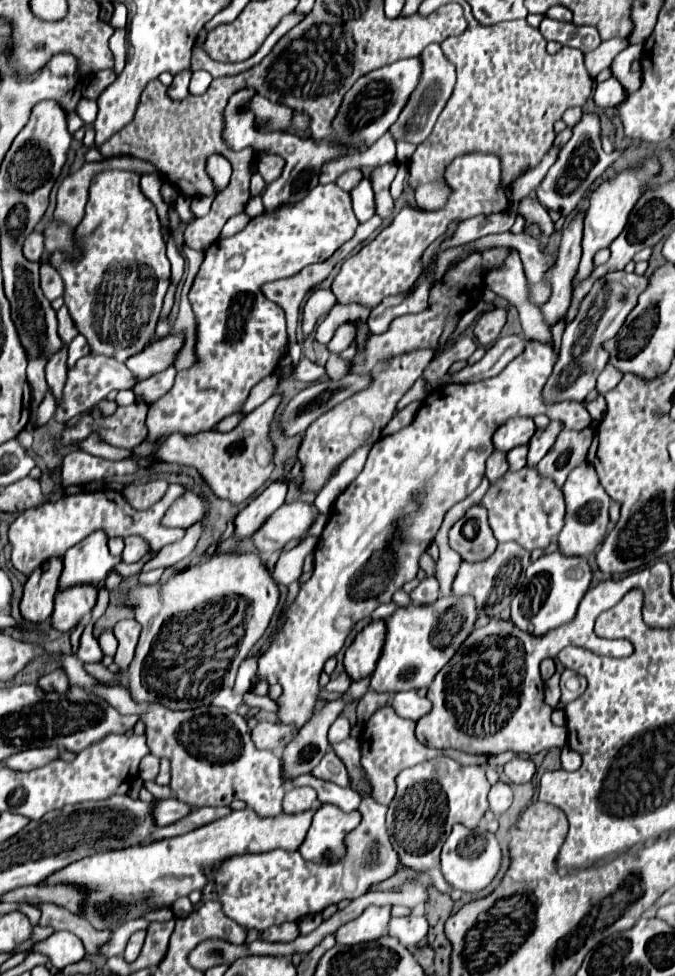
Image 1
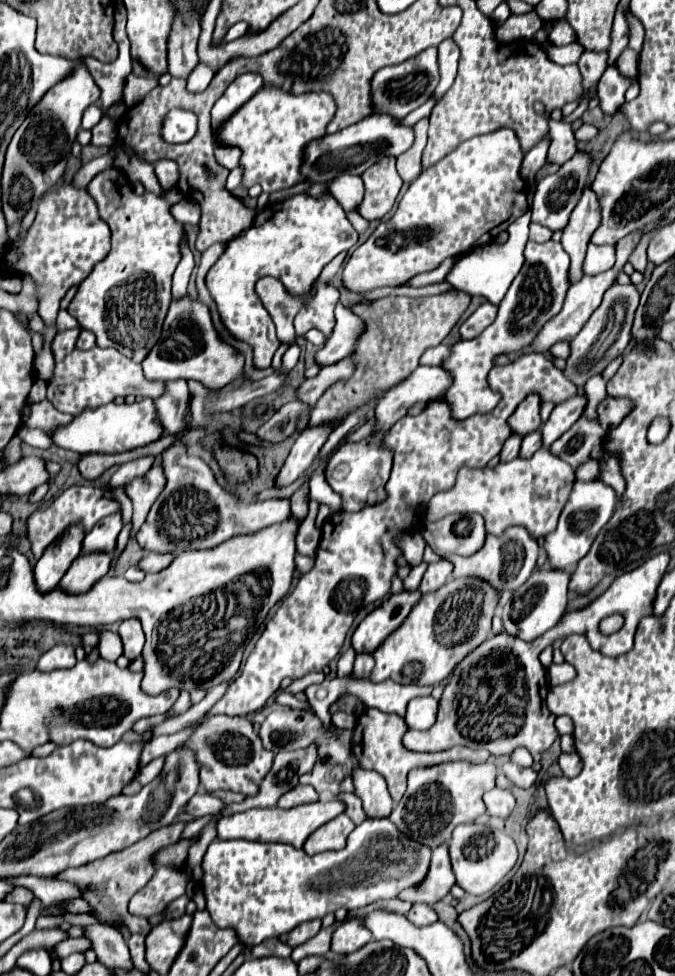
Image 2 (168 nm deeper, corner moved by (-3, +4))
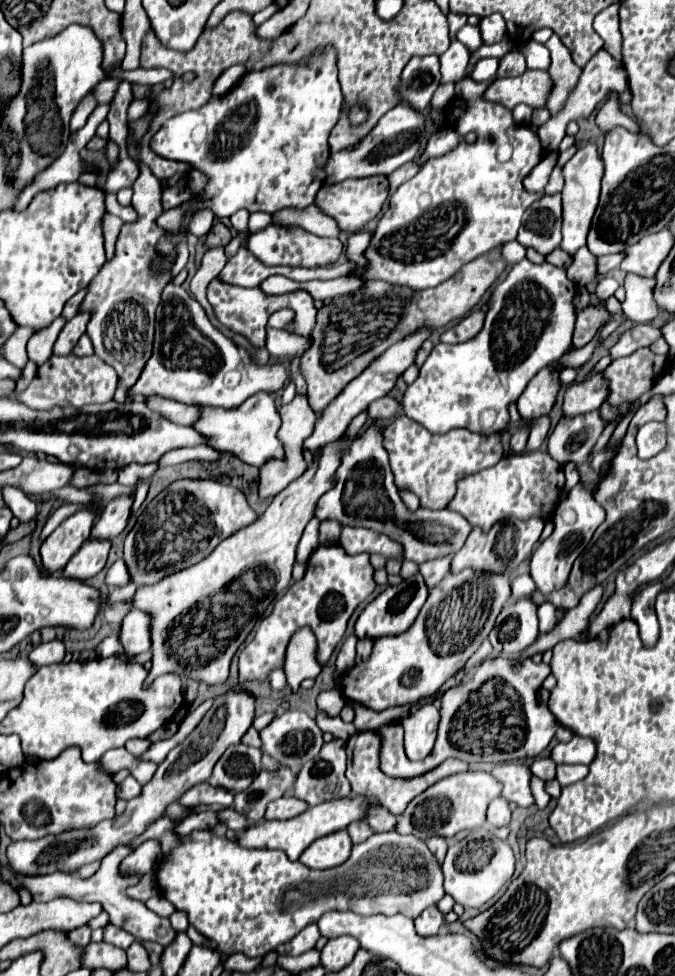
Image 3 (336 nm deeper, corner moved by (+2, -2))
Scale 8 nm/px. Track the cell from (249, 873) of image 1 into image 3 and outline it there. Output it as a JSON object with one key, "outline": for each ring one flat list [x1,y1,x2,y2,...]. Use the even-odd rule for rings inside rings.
{"outline":[[195,830,181,838,181,846,163,856,157,870,157,884,163,896,175,904,177,910,189,914,189,922,205,936,217,942,223,954,241,952,249,958,263,956,279,944,291,940,307,924,313,924,331,910,349,910,355,914,405,914,417,918,425,908,435,906,443,898,443,872,425,842,415,836,401,836,397,832,373,834,363,844,353,844,351,856,339,868,313,870,299,860,287,860,281,850,247,850,237,842,213,836,209,830]]}

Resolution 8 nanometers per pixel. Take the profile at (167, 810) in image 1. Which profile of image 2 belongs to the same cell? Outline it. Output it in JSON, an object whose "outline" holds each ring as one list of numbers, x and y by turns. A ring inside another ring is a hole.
{"outline":[[196,794,188,802,188,806,184,806,184,812,200,818,200,816,208,816,208,814,220,814,224,808,226,808,226,804,220,798,216,798,212,794]]}

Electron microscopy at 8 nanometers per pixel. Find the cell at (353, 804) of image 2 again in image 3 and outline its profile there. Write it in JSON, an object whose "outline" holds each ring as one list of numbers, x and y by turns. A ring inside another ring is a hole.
{"outline":[[357,820,355,824,349,824,347,832,349,832,353,842,363,842,363,840,367,840,373,834,373,830,363,820]]}

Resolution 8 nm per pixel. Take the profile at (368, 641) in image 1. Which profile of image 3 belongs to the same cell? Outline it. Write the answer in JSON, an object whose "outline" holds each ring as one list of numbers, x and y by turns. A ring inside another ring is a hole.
{"outline":[[417,574,409,580,405,580,403,584,399,586,389,586,385,592,381,592,359,616,357,624,355,624,355,636,361,640,361,638,371,638,371,640,377,640,381,636,387,636,387,634,403,634,417,618,419,610,423,608,427,600,427,586,423,582,423,576]]}

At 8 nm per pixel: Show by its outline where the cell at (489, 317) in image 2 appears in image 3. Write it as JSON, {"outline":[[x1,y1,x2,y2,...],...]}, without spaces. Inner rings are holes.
{"outline":[[483,310,471,312,471,314,469,314,467,318,463,318,459,324,447,328,447,330,441,334,441,342,459,344,459,342,471,340,473,336,477,336,477,332,481,332,483,320,485,320,485,312,483,312]]}

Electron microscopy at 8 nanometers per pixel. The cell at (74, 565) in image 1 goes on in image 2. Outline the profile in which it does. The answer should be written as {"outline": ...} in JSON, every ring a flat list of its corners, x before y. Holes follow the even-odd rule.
{"outline":[[114,512,106,518,102,518,84,538,82,544,82,554,92,554,92,552,114,552,116,548,116,538,122,530,122,514]]}

